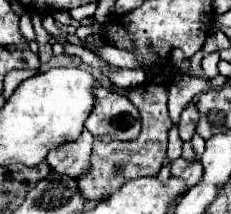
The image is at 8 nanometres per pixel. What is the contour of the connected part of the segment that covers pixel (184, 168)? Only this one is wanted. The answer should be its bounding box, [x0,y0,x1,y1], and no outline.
[170,158,204,188]

